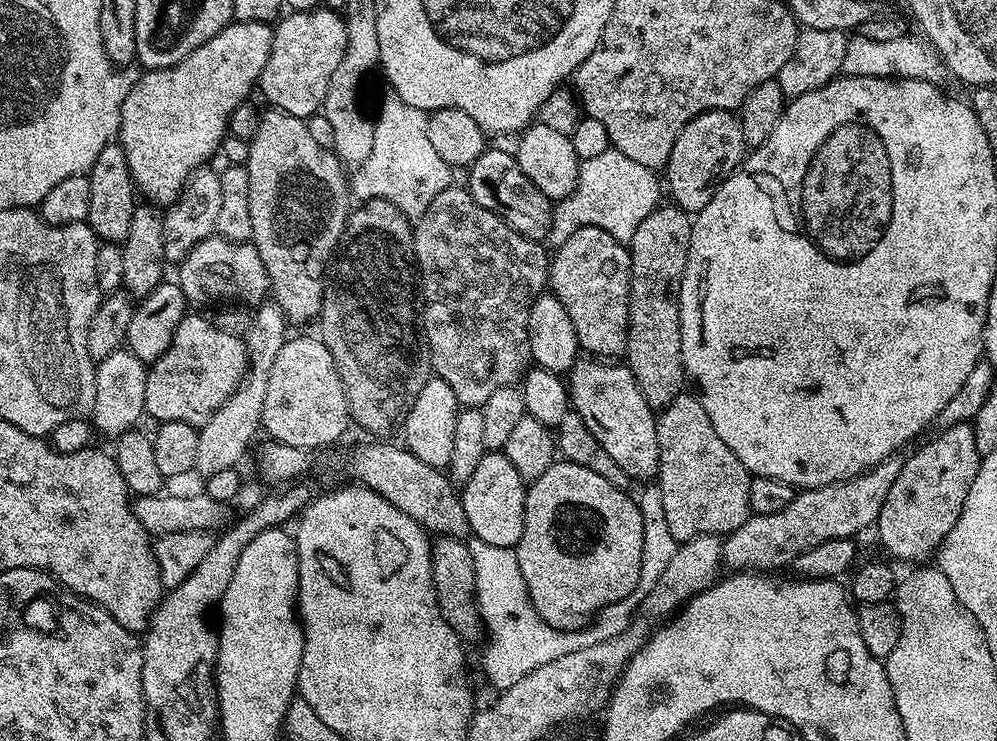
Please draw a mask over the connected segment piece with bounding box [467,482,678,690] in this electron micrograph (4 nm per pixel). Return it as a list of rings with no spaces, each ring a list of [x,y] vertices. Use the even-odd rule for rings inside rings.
[[[648,482],[641,488],[644,489],[641,490],[640,496],[638,495],[638,503],[642,514],[644,561],[640,581],[636,590],[626,598],[595,613],[591,621],[593,624],[589,628],[577,627],[573,631],[563,632],[542,622],[542,618],[530,602],[526,578],[522,578],[522,569],[518,566],[515,551],[502,546],[490,546],[490,542],[482,542],[475,538],[467,541],[470,555],[474,560],[477,582],[475,602],[483,620],[486,641],[488,640],[488,645],[484,648],[484,657],[478,663],[487,677],[487,683],[501,690],[509,688],[511,684],[518,682],[518,678],[538,670],[538,666],[546,666],[546,662],[554,662],[554,658],[562,658],[562,654],[574,654],[574,650],[586,650],[586,646],[606,642],[606,638],[614,638],[632,625],[640,602],[646,598],[646,594],[650,594],[650,590],[654,590],[654,582],[662,578],[662,573],[674,559],[678,547],[678,541],[674,538],[674,534],[670,534],[670,525],[666,522],[666,510],[662,506],[662,490],[659,483]]]

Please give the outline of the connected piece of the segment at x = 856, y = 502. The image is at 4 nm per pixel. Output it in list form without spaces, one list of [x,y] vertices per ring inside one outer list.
[[[903,455],[887,456],[881,464],[860,476],[821,488],[797,491],[790,506],[786,506],[786,510],[778,510],[778,514],[749,515],[748,521],[738,526],[738,530],[723,537],[723,567],[733,573],[772,574],[784,570],[780,568],[787,564],[789,567],[798,554],[822,542],[830,542],[830,538],[859,537],[863,528],[871,529],[875,525],[882,502],[886,502],[886,494],[890,494],[890,486],[894,486],[894,478],[898,478],[904,462]]]

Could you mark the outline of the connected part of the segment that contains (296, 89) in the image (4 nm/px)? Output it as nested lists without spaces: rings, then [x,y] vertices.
[[[323,6],[305,12],[289,11],[287,15],[272,29],[270,58],[266,58],[266,66],[258,81],[258,92],[272,103],[269,105],[275,111],[307,118],[317,115],[324,107],[326,86],[330,86],[330,77],[334,74],[338,62],[342,62],[346,54],[346,26],[344,17],[339,11]]]

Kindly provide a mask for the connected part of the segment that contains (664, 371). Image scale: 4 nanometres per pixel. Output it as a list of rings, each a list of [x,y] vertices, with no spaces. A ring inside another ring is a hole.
[[[668,202],[658,206],[634,230],[630,245],[632,277],[628,283],[628,351],[626,363],[653,410],[665,408],[685,391],[682,358],[680,287],[688,261],[693,217]]]

